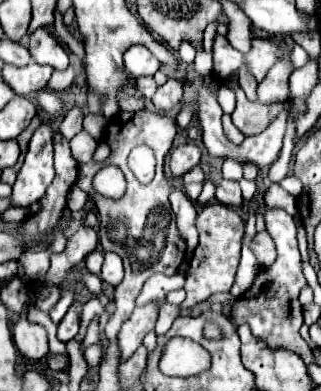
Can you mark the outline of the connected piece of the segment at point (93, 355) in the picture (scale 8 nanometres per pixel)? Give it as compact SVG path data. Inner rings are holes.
M89 346L87 350L85 350L85 360L87 360L87 364L91 366L91 368L97 368L99 366L99 362L101 362L101 348L99 346Z

